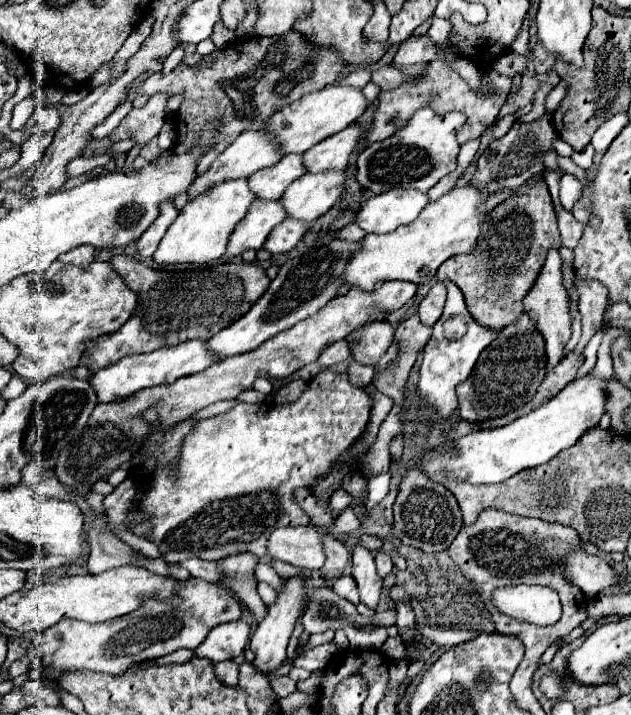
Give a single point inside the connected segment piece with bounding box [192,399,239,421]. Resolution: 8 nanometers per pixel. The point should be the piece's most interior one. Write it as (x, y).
(220, 407)

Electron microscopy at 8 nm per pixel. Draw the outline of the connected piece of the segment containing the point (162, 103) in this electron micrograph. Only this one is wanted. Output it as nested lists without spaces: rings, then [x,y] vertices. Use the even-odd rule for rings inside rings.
[[[158,92],[150,98],[150,102],[140,110],[130,110],[130,114],[120,122],[120,126],[112,132],[114,140],[134,138],[136,144],[146,144],[150,138],[158,136],[164,116],[166,116],[166,102],[170,94]]]

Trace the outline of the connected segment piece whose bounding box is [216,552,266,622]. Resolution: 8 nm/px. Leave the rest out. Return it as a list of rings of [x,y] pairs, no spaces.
[[[240,552],[226,556],[222,560],[216,560],[220,572],[224,574],[224,584],[232,590],[232,594],[248,606],[248,610],[254,614],[256,622],[264,618],[264,602],[256,592],[256,576],[254,570],[258,566],[258,558],[252,552]]]

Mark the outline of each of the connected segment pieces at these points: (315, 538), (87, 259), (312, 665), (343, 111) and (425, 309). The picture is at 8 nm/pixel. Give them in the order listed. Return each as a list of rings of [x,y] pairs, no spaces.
[[[296,526],[296,528],[276,528],[268,538],[268,556],[276,560],[290,562],[294,566],[318,570],[324,560],[324,546],[316,526]]]
[[[80,246],[68,252],[68,256],[60,256],[60,262],[72,264],[72,266],[88,266],[94,260],[94,248],[92,246]]]
[[[326,642],[326,644],[320,644],[320,646],[314,646],[310,650],[304,650],[300,652],[296,658],[294,658],[294,666],[300,666],[300,668],[306,668],[310,672],[314,670],[322,670],[328,666],[328,660],[332,660],[334,652],[338,650],[338,646],[334,642]]]
[[[334,82],[330,86],[324,86],[316,92],[302,96],[300,100],[284,106],[280,112],[272,114],[272,120],[268,120],[264,130],[270,132],[282,144],[284,154],[290,154],[290,152],[300,154],[300,152],[306,152],[308,148],[312,148],[314,144],[322,142],[324,138],[340,132],[348,124],[356,122],[364,114],[366,108],[368,108],[368,100],[364,98],[362,88]]]
[[[436,282],[430,292],[426,294],[426,298],[418,304],[418,316],[424,324],[434,326],[434,322],[440,318],[442,308],[446,302],[446,284],[444,282]]]

